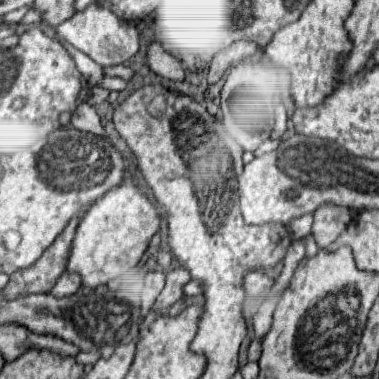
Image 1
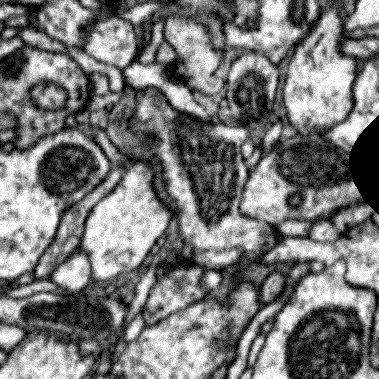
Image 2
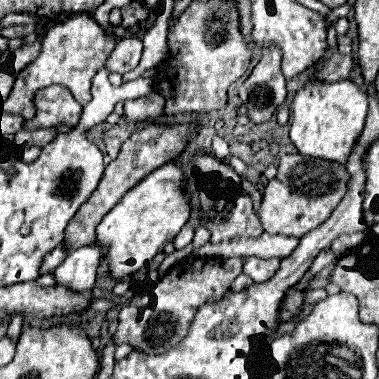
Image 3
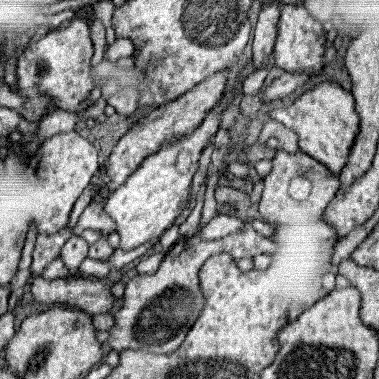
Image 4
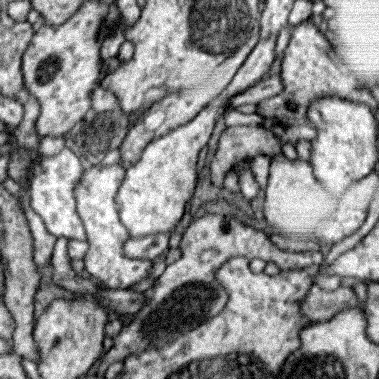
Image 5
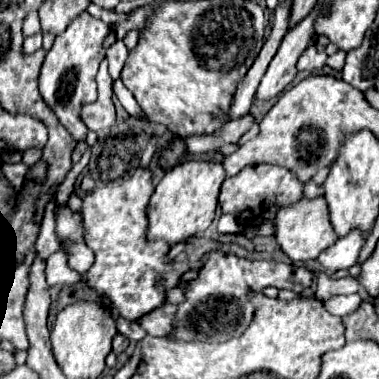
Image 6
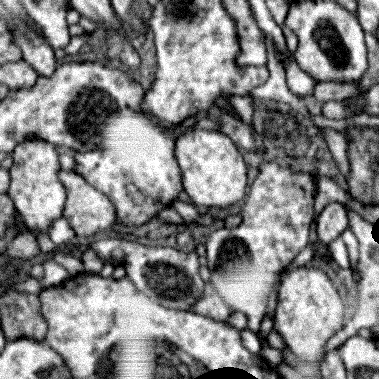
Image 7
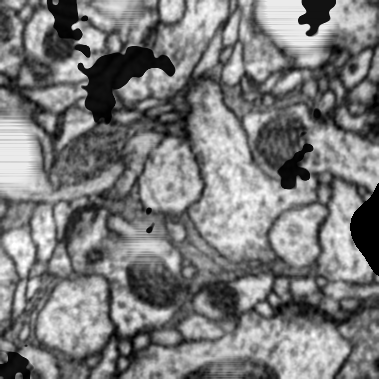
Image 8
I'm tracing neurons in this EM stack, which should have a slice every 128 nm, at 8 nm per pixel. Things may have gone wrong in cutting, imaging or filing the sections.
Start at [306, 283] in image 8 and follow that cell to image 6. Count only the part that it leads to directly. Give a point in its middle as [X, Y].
[345, 254]

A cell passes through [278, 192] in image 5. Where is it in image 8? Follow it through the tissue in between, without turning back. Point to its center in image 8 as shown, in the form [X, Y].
[294, 238]

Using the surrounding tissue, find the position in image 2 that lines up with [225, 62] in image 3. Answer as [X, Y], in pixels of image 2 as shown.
[217, 51]

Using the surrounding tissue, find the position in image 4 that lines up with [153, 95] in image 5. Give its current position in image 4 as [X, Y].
[153, 100]

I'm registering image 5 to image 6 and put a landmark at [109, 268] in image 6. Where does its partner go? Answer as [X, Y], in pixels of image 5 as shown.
[102, 251]

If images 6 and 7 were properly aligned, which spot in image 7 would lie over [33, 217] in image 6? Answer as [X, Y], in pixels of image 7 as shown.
[363, 195]

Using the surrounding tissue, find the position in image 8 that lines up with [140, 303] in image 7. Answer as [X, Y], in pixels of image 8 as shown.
[245, 329]

